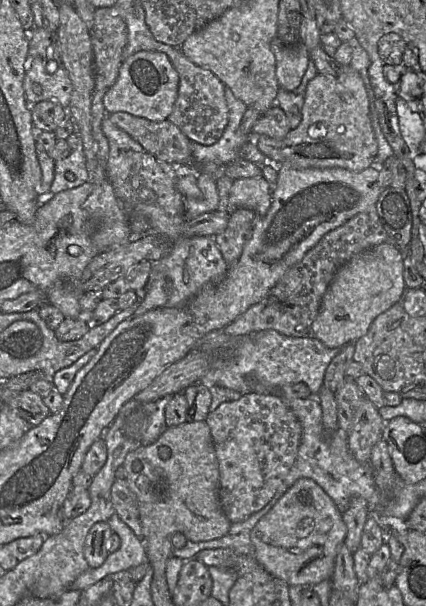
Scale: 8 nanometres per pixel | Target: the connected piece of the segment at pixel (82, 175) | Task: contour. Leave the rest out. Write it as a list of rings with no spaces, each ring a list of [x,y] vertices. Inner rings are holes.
[[[76,122],[73,125],[74,133],[79,136],[79,140],[69,156],[55,161],[54,178],[50,187],[53,194],[76,188],[89,179],[80,127]]]

